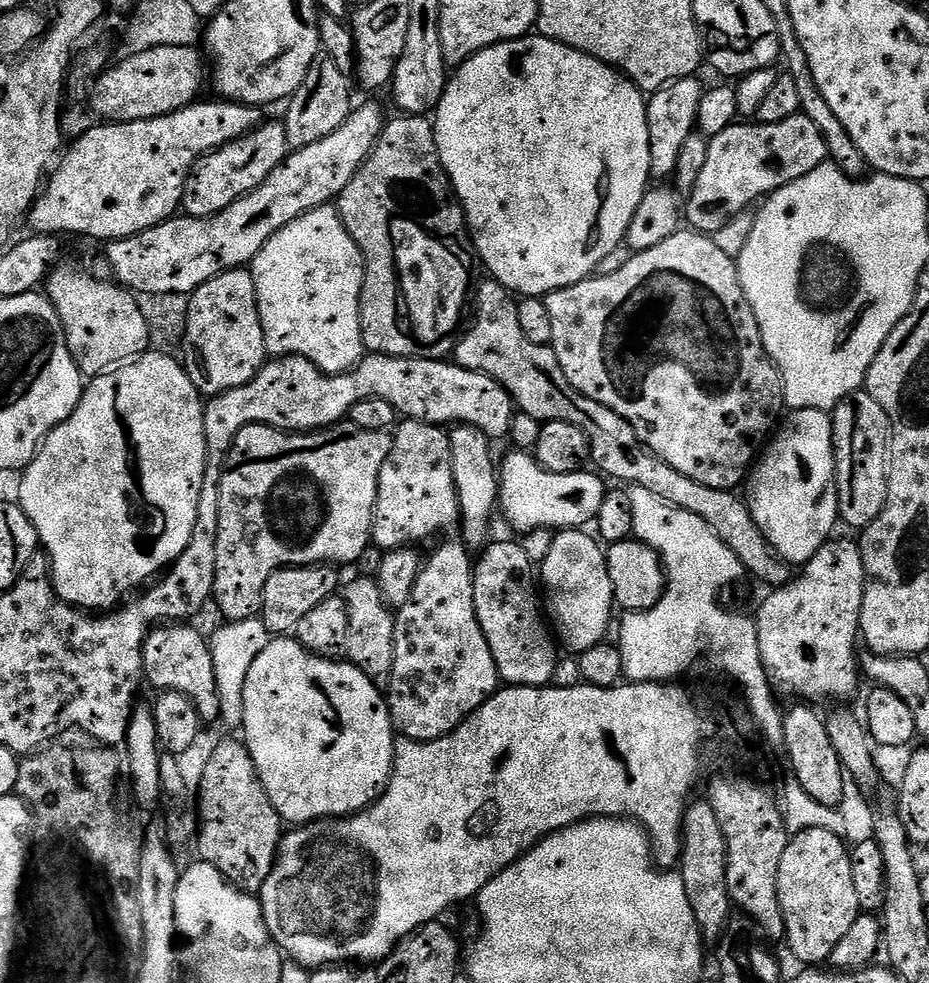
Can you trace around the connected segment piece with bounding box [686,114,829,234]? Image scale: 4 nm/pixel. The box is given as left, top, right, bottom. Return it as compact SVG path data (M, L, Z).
M803 114L776 123L732 124L722 130L722 134L708 141L706 166L690 194L689 200L692 201L686 204L687 223L689 220L692 223L689 225L695 231L717 234L752 203L755 205L782 186L810 174L810 170L828 159L826 142L818 126L814 126L814 122L810 122L810 118Z

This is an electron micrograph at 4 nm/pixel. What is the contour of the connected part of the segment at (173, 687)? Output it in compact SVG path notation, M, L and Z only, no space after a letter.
M164 622L149 632L142 646L144 678L149 685L152 683L154 687L160 688L156 690L177 692L190 698L190 702L198 710L201 721L214 720L216 722L220 720L220 691L214 674L212 649L206 636L203 636L194 625L195 623L192 622Z

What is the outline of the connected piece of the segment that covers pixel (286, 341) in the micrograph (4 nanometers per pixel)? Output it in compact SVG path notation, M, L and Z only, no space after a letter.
M325 206L304 212L298 218L294 218L294 222L290 222L282 230L278 230L278 234L274 234L274 238L270 238L266 242L266 246L262 246L260 253L252 259L250 271L254 278L258 314L262 322L264 350L269 357L301 356L310 362L314 362L314 366L318 366L318 370L328 372L331 376L336 376L340 372L349 372L349 370L355 368L359 360L364 359L366 355L364 331L360 325L360 295L362 294L362 282L364 281L364 255L354 242L352 235L346 230L346 226L341 222L340 213L335 207Z

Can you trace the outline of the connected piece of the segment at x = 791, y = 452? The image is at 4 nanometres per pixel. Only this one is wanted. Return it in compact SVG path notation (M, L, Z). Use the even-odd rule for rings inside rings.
M813 408L789 411L770 443L763 449L758 463L749 471L746 477L747 488L747 506L752 511L754 522L758 522L762 534L768 539L772 551L789 565L807 564L835 533L832 531L838 525L840 515L840 499L836 496L836 447L832 437L831 415Z

